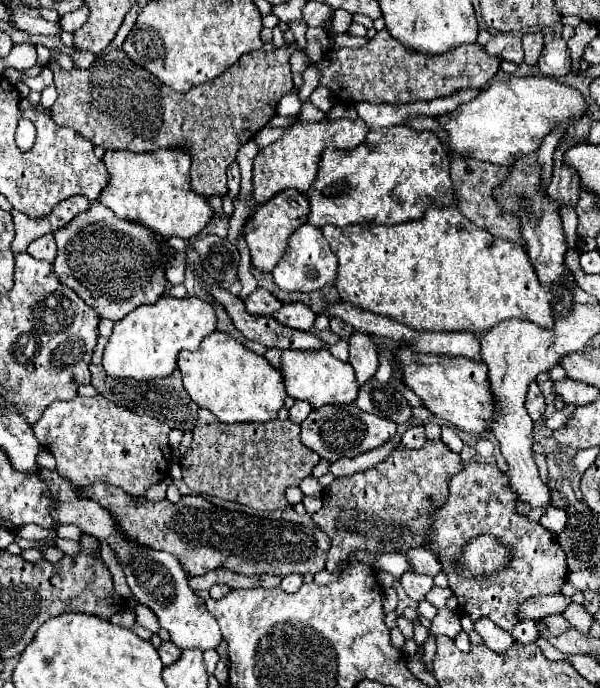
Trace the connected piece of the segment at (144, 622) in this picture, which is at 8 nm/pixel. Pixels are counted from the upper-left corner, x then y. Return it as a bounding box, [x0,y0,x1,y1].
[136,604,160,634]

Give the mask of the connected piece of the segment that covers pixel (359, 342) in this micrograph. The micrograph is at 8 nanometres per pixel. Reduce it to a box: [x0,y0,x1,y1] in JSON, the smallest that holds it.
[348,332,378,386]

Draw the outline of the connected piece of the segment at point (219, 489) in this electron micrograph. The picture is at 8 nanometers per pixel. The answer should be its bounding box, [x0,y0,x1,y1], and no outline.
[178,408,320,510]

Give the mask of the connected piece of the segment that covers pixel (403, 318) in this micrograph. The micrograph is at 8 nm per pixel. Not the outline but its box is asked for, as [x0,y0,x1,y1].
[322,204,554,334]

